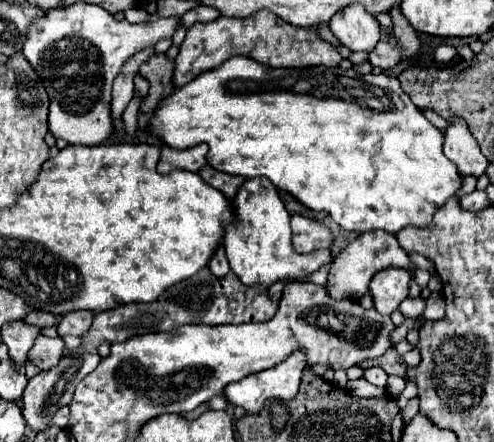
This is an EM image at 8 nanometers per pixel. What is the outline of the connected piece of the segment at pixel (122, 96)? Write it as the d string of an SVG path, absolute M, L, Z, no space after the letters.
M154 48L150 50L142 50L142 54L134 54L134 58L130 58L130 62L126 62L126 66L122 66L118 78L114 78L114 90L112 90L112 118L120 118L124 108L128 106L128 102L134 96L134 76L140 70L140 64L146 62L150 56L154 54Z

